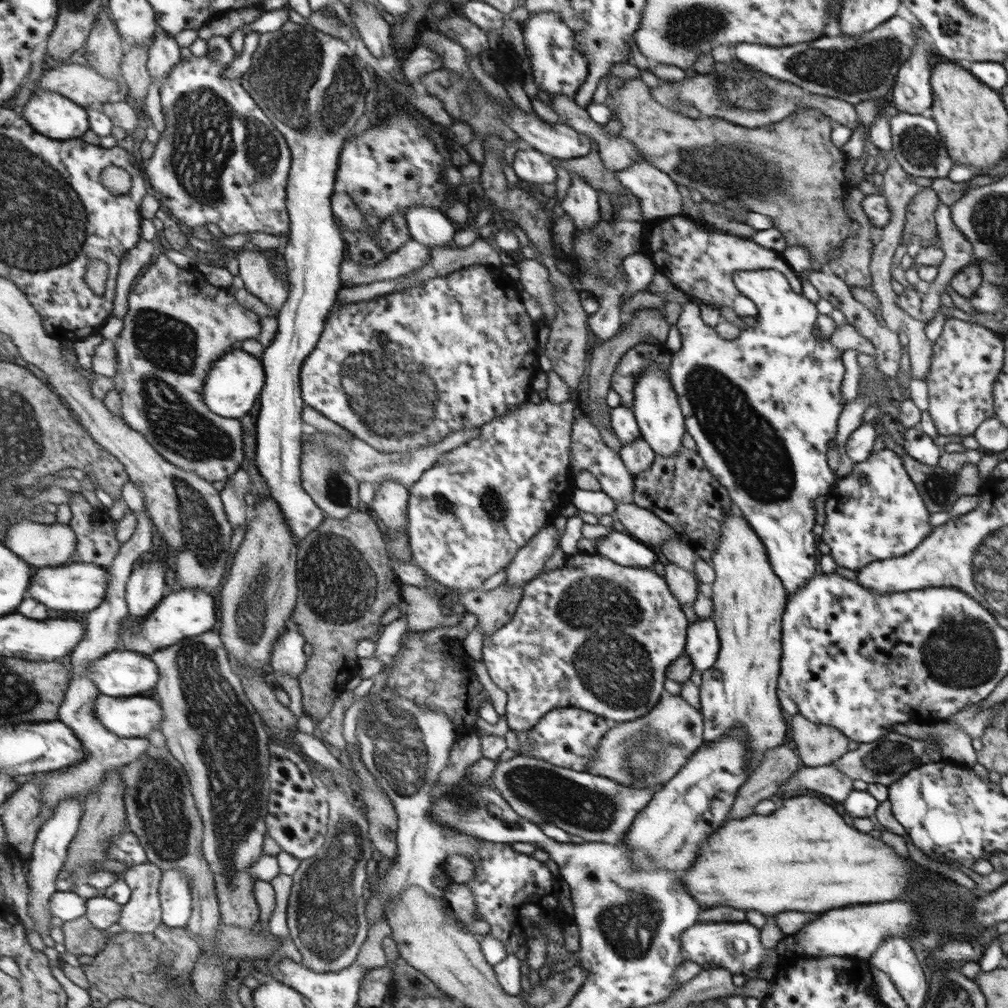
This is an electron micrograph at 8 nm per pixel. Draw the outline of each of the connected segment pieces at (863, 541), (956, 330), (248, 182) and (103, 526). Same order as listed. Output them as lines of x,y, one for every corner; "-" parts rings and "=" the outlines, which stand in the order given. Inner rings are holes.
885,448
873,451
864,462
856,463
853,471
850,475
839,479
837,485
834,485
834,488
827,494
826,521
820,540
830,546
830,555
834,557
838,566
858,572
871,562
889,559
893,556
904,557
912,553
926,537
930,536
935,527
929,519
931,512
926,508
914,482
908,477
904,462
900,460
898,454
-
860,475
868,478
867,484
862,484
=
954,317
945,319
943,332
933,343
934,355
926,380
929,388
927,411
939,435
972,436
982,422
994,417
993,389
1005,364
1006,336
976,323
=
215,35
208,41
208,54
182,59
164,81
161,94
167,127
161,133
146,173
161,195
162,207
186,224
193,234
198,228
198,232
207,238
210,236
208,224
216,224
230,237
263,232
280,237
287,235
290,238
293,222
288,212
288,178
292,172
290,168
294,166
294,156
289,140
250,91
246,90
241,80
224,76
230,64
238,58
232,38
=
73,493
70,506
72,518
69,524
71,528
76,530
78,540
80,540
72,561
74,563
88,562
90,564
98,564
109,569
114,564
116,557
121,553
121,548
124,545
117,535
118,522
108,512
92,506
88,502
88,498
82,493

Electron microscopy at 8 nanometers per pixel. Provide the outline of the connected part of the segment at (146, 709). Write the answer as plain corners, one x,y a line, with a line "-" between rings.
102,693
95,714
108,730
123,738
148,738
156,728
163,728
165,711
149,695
112,697

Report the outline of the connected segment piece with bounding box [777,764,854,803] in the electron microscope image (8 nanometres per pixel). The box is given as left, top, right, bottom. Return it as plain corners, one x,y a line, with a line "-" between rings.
801,765
795,774
784,780
782,786
778,786
778,791
794,791
796,789
810,789
825,798
829,796
834,801
844,802
852,787
852,779
840,772
836,765
824,765
817,767
806,767

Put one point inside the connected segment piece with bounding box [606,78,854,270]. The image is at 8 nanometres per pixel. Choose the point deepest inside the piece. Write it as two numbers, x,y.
790,171

